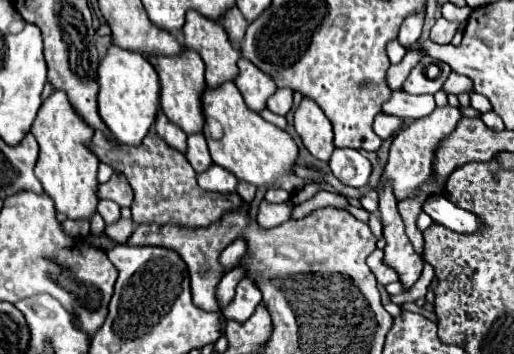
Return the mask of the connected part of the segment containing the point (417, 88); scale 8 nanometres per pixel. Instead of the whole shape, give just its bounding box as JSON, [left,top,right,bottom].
[403,57,451,95]

